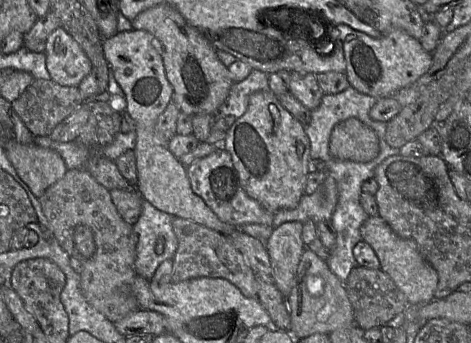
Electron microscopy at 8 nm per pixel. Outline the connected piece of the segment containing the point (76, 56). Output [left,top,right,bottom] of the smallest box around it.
[45,27,92,87]

